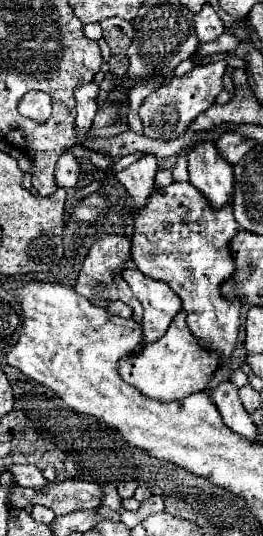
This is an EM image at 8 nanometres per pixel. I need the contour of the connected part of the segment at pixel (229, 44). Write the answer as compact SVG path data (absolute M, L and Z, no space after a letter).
M225 32L225 34L221 34L221 36L219 36L217 40L213 40L213 42L199 44L199 48L197 48L197 52L191 56L191 60L195 62L195 65L198 65L203 57L235 51L237 44L238 38Z

